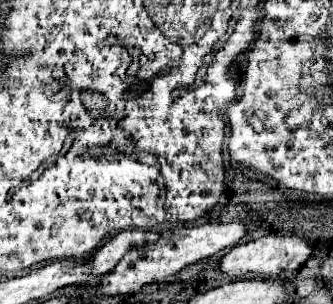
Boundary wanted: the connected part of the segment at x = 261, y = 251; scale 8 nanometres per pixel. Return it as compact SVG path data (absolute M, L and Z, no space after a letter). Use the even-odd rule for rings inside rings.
M261 237L257 241L249 241L249 243L241 243L235 245L231 251L227 251L221 259L219 259L219 269L229 277L229 279L247 279L247 277L263 277L263 279L271 279L277 277L283 271L295 271L299 269L311 255L311 247L295 237Z

